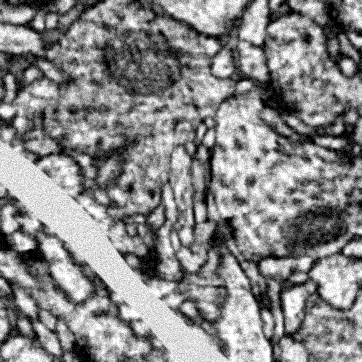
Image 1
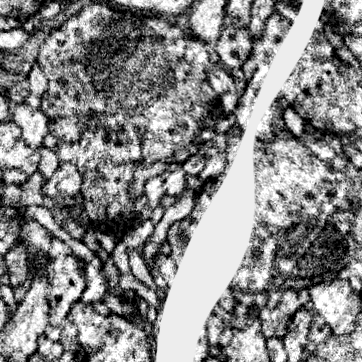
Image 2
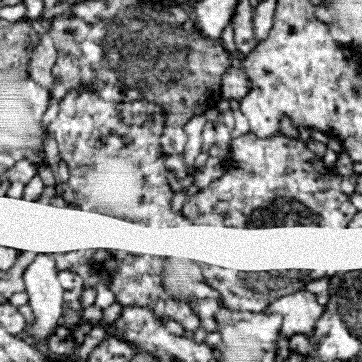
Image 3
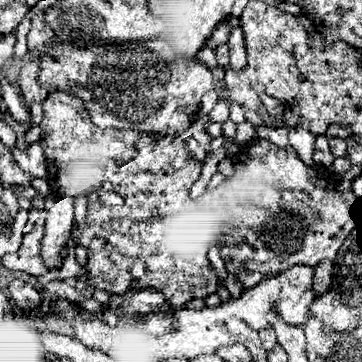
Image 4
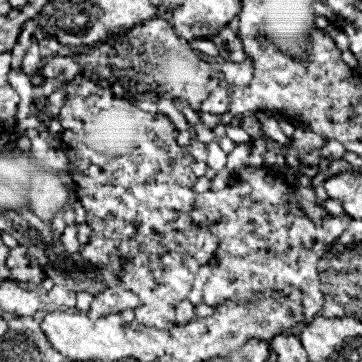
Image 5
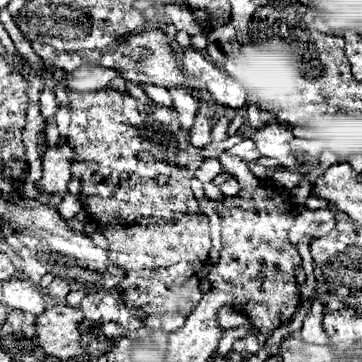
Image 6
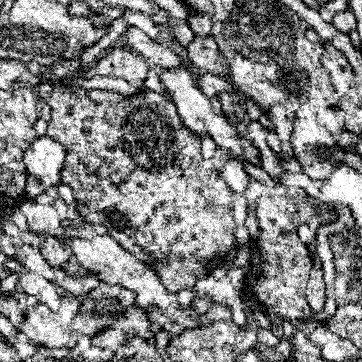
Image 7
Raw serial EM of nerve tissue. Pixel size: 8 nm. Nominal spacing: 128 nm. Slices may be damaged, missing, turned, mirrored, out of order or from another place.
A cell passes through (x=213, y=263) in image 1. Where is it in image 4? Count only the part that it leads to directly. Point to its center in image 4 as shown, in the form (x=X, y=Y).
(x=280, y=211)

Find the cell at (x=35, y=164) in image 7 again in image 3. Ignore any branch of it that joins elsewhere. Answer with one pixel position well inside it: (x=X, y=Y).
(x=45, y=294)

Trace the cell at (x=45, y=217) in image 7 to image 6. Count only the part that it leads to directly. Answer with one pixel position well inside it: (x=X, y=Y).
(x=71, y=204)

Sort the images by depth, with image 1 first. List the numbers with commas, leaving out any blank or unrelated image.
1, 2, 3, 4, 5, 6, 7

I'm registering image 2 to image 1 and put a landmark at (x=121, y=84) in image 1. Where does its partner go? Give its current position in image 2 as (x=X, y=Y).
(x=106, y=88)

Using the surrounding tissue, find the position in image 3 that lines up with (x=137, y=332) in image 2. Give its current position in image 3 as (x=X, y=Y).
(x=144, y=346)

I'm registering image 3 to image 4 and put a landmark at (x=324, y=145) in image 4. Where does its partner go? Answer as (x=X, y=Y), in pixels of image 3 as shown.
(x=312, y=149)

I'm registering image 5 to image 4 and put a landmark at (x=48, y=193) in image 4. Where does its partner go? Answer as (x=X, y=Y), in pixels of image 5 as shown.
(x=63, y=183)

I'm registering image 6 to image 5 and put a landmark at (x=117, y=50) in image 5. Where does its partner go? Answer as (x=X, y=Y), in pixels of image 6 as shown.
(x=119, y=53)

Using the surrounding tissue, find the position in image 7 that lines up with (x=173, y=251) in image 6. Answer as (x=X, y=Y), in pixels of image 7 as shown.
(x=188, y=247)

